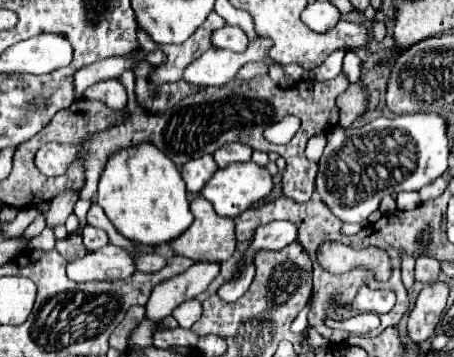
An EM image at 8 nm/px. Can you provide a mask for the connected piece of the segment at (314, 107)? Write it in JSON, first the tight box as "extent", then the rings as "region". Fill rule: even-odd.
{"extent":[36,71,350,203],"region":[[[124,71],[118,77],[118,81],[128,91],[128,103],[126,103],[122,121],[118,121],[116,125],[104,131],[98,131],[98,135],[88,135],[80,143],[70,143],[70,145],[48,143],[36,153],[36,167],[44,175],[62,175],[68,171],[70,163],[76,163],[76,159],[82,161],[82,165],[86,167],[86,185],[80,193],[80,199],[94,199],[98,175],[112,151],[142,143],[146,139],[146,141],[152,141],[160,151],[164,151],[176,165],[184,165],[190,159],[202,157],[206,151],[214,153],[220,145],[226,145],[232,141],[246,143],[256,151],[276,151],[280,157],[286,159],[286,173],[282,175],[282,193],[294,199],[296,203],[306,203],[312,197],[314,177],[316,177],[316,163],[312,163],[304,155],[306,141],[312,135],[332,131],[338,125],[340,111],[336,109],[336,99],[350,85],[344,73],[338,73],[338,77],[330,81],[322,81],[322,83],[310,81],[310,79],[298,81],[294,87],[288,87],[288,89],[276,87],[268,75],[258,77],[254,81],[234,79],[222,87],[208,87],[202,93],[186,97],[180,103],[176,103],[172,109],[168,109],[166,115],[156,117],[156,115],[148,115],[144,109],[138,107],[136,95],[134,95],[134,73],[132,71]],[[284,115],[300,117],[302,125],[298,133],[286,145],[268,143],[262,131],[266,129],[266,125],[276,123]]]}

